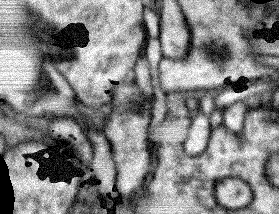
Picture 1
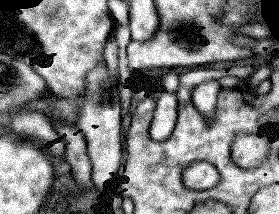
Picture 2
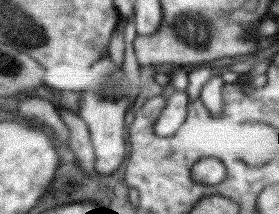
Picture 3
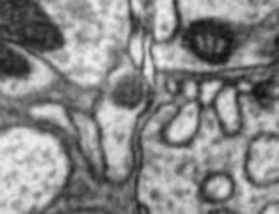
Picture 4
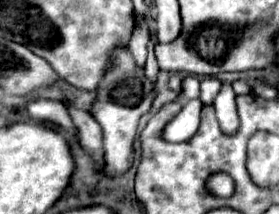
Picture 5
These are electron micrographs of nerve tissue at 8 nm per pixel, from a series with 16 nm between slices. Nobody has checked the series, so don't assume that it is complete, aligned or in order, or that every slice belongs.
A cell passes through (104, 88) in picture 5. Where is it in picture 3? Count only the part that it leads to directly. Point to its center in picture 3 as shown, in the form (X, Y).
(104, 98)

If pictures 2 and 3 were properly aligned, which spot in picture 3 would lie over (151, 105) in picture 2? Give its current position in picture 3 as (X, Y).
(161, 103)

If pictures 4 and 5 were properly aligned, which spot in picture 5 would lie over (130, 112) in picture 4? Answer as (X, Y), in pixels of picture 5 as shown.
(132, 113)

